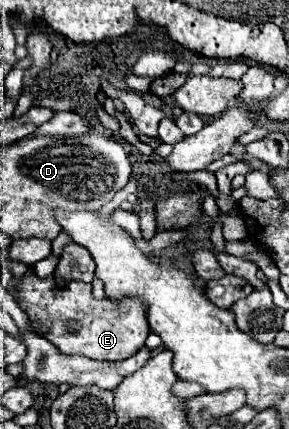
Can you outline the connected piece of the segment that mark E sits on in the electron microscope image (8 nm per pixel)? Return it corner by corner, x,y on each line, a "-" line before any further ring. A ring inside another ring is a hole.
30,267
30,273
26,273
22,279
16,279
16,289
18,301
22,309
28,313
28,319
32,321
32,329
38,335
42,329
42,337
54,343
64,355
84,355
96,361
128,359
144,347
146,337
150,333
144,307
138,299
98,301
92,297
90,283
72,281
68,287
62,289
56,285
54,277
40,281
-
68,319
76,319
80,323
80,329
76,333
66,327

